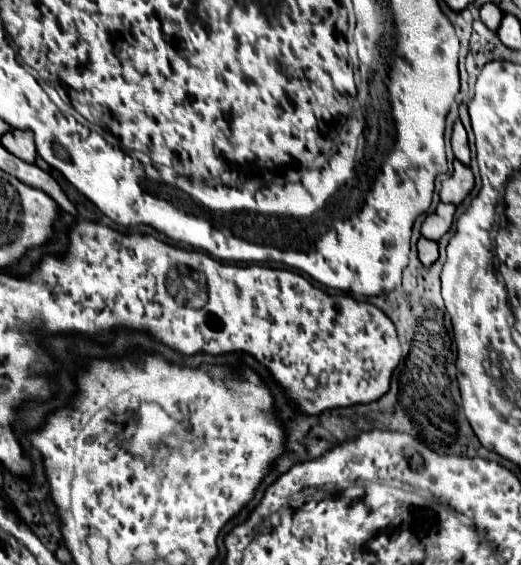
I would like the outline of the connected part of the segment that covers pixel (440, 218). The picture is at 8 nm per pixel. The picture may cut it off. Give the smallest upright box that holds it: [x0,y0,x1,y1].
[422,202,454,242]

